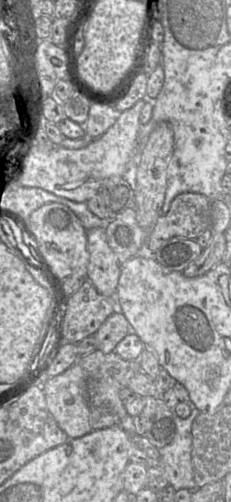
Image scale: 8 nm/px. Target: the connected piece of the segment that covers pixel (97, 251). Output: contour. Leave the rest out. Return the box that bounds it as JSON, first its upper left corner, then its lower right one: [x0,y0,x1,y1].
[87,228,121,297]

